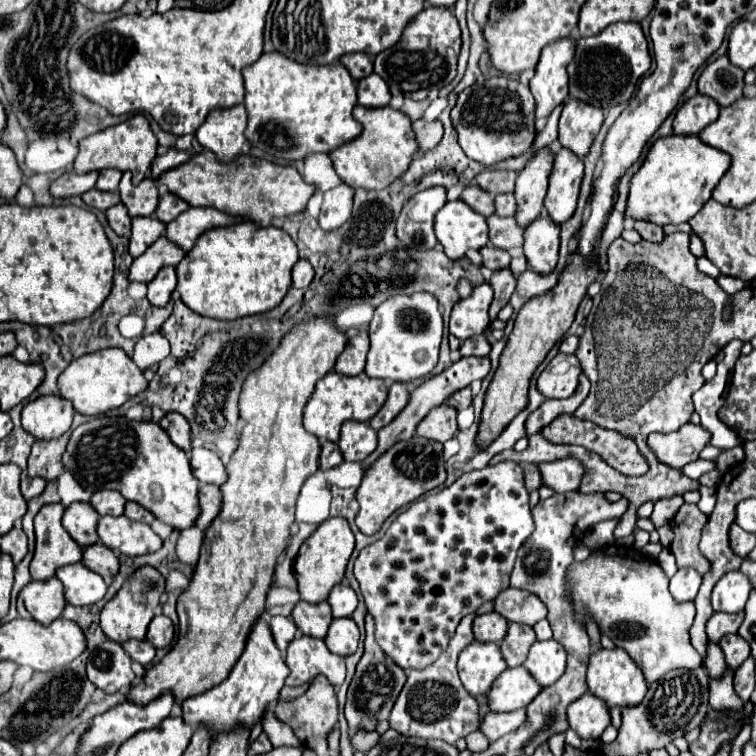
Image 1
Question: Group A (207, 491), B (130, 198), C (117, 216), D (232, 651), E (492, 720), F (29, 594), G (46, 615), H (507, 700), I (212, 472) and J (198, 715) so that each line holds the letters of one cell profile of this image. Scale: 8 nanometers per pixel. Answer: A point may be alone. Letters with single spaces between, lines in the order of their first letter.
A
B
C
D
E
F G
H
I
J

